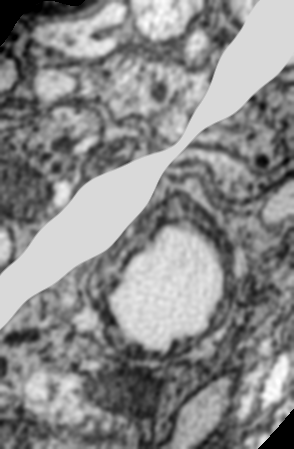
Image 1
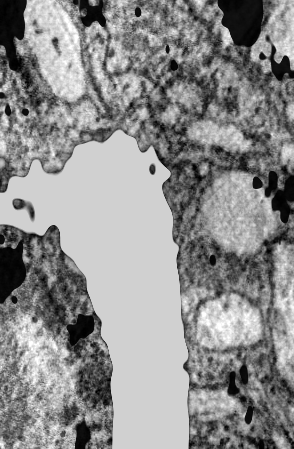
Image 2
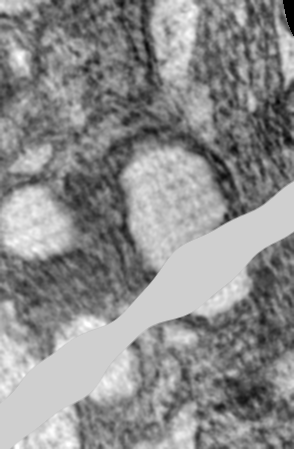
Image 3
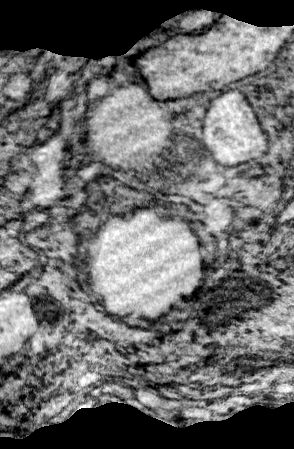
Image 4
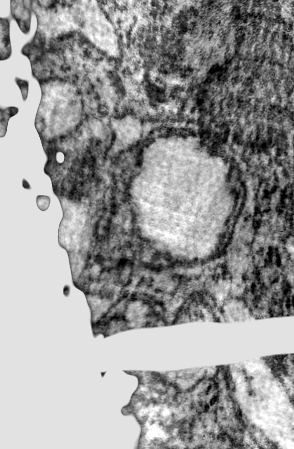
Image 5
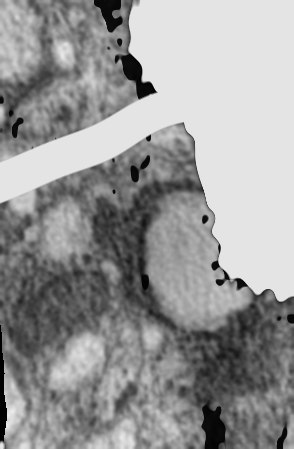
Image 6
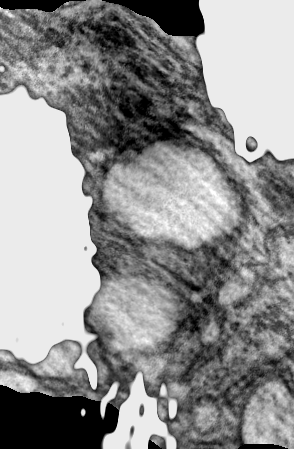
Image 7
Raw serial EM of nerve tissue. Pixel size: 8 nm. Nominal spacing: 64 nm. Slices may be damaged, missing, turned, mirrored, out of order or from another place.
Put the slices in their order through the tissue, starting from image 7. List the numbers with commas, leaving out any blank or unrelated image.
7, 4, 2, 5, 3, 6, 1

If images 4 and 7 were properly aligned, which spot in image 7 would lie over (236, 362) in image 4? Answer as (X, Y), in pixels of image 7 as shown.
(117, 49)

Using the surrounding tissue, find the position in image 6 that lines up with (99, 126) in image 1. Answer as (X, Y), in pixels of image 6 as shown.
(78, 208)

